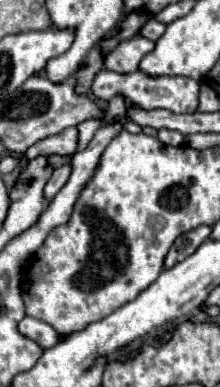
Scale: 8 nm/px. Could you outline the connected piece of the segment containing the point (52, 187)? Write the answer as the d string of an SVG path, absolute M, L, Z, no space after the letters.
M61 166L61 168L53 170L53 174L51 174L51 178L49 178L49 182L45 184L45 190L43 190L47 200L51 200L65 186L69 174L71 174L71 166Z

